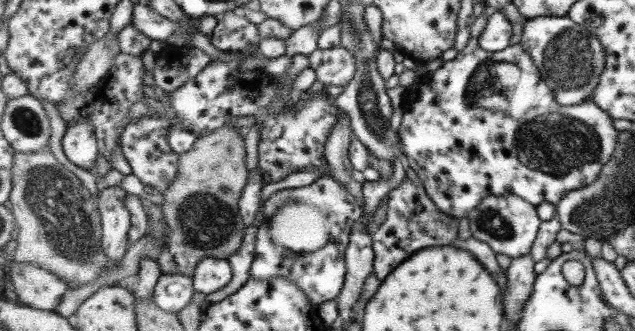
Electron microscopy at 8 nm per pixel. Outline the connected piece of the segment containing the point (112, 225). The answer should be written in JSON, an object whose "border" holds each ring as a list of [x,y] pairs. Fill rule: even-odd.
{"border":[[[100,186],[98,208],[103,224],[102,250],[113,260],[122,260],[128,252],[129,230],[133,225],[126,189]]]}

